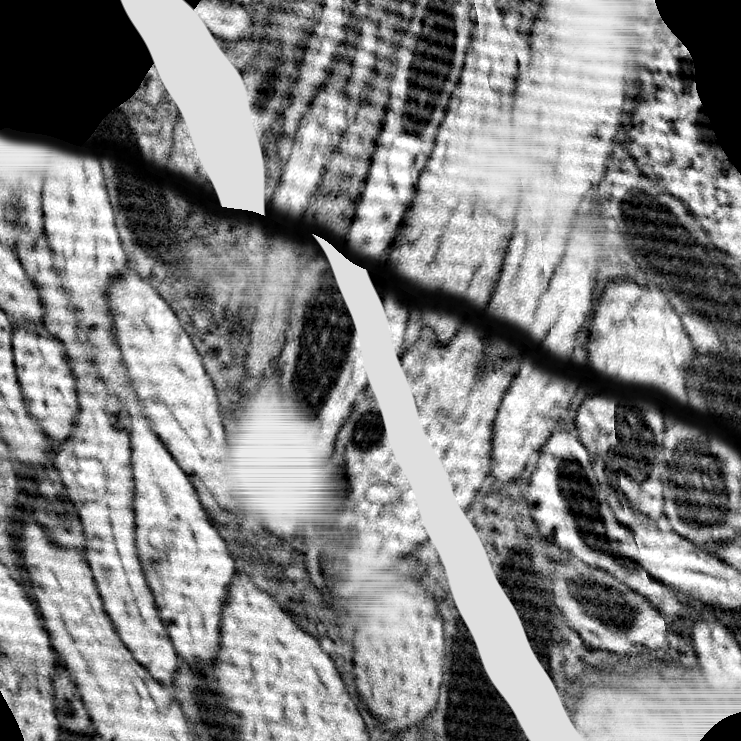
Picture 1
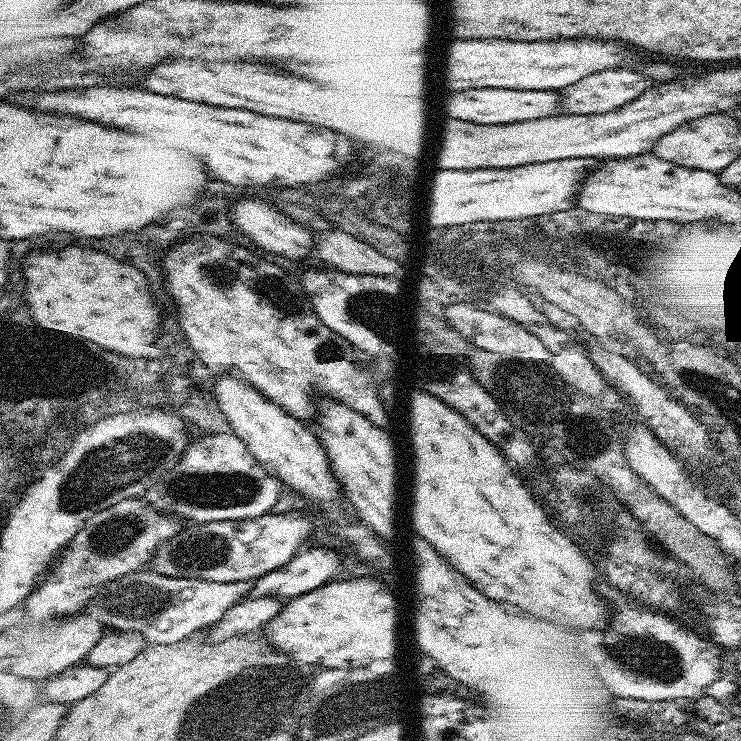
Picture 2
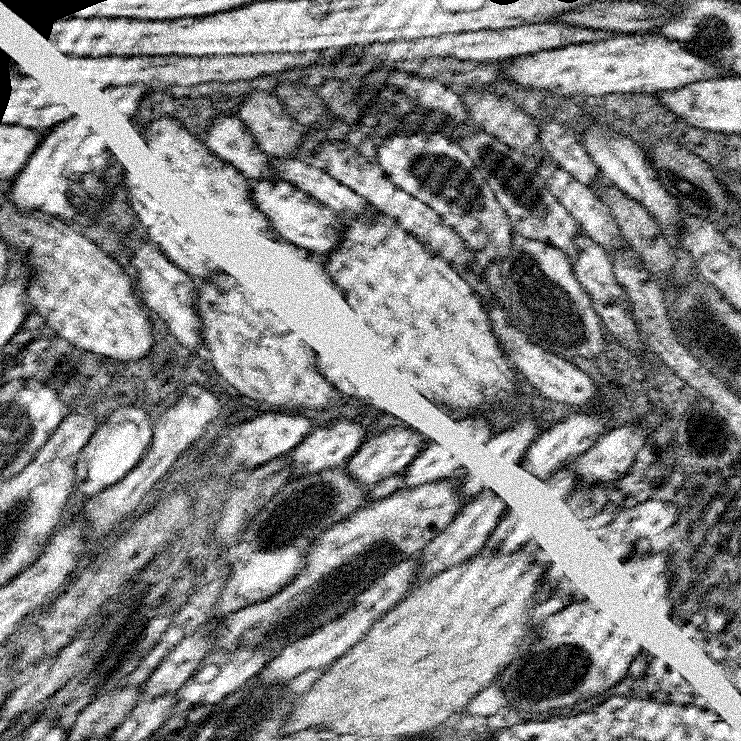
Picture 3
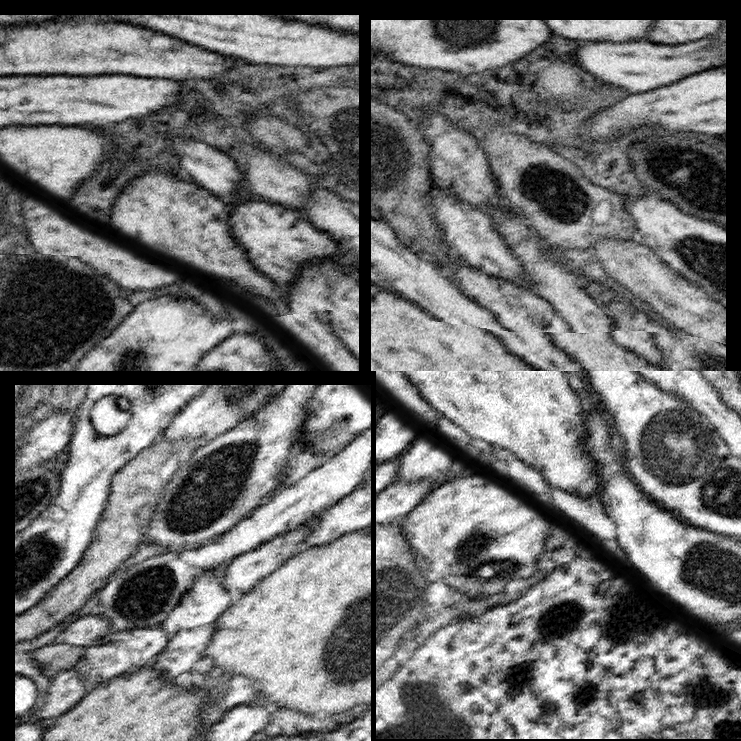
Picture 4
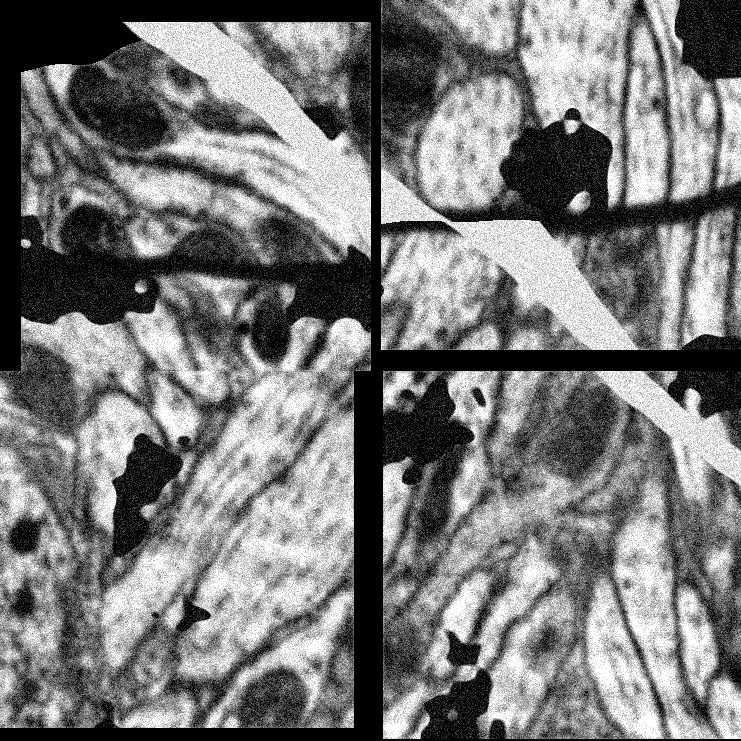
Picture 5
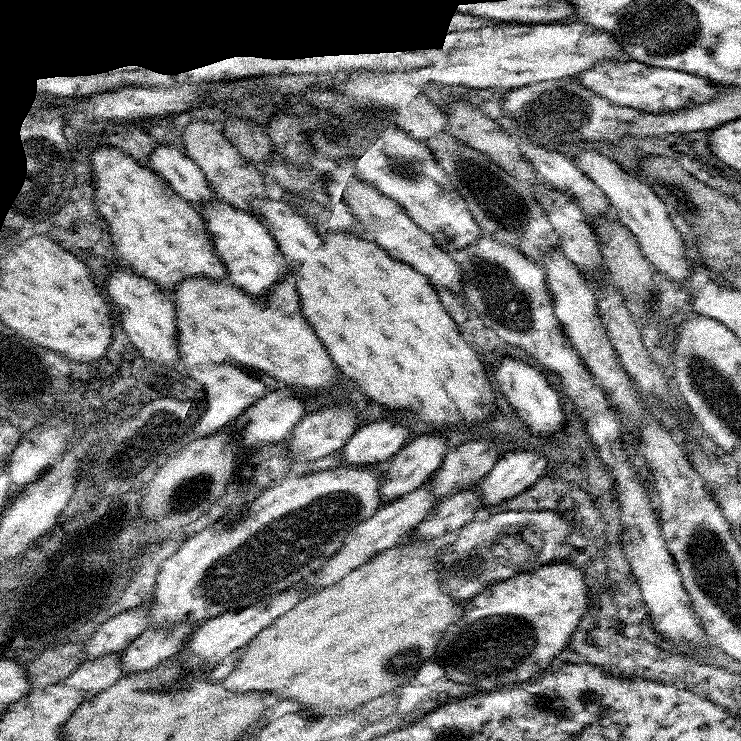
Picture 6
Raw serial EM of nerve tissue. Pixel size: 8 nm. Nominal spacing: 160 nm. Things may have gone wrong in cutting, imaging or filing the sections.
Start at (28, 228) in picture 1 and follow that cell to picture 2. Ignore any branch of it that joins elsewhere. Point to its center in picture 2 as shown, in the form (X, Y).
(710, 143)

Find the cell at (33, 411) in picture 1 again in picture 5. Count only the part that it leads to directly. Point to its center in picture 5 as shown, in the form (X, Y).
(698, 650)

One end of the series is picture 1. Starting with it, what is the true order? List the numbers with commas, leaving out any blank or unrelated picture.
1, 2, 5, 4, 6, 3

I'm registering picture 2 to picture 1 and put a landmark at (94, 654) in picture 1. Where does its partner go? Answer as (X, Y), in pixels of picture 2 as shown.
(236, 31)

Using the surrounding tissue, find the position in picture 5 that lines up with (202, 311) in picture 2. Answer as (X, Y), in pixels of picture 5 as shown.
(427, 256)

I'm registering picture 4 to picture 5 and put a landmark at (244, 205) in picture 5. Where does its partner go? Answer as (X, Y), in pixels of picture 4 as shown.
(148, 458)

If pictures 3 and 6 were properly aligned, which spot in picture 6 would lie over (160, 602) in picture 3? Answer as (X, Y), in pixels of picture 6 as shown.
(134, 540)

